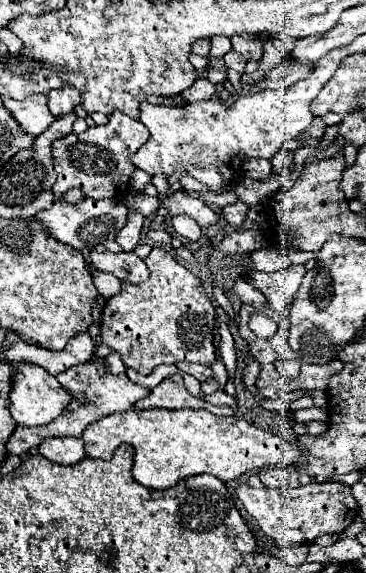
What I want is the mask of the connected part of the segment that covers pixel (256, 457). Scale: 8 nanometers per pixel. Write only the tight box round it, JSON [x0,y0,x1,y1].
[81,408,299,488]

